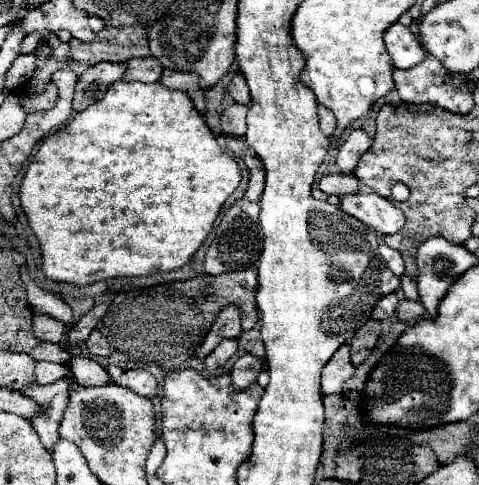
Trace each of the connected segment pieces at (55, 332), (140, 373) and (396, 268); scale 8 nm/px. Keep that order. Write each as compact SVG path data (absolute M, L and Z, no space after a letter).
M34 315L34 327L32 329L34 329L34 335L36 335L38 341L60 343L68 325L64 325L62 321L56 321L48 315Z
M108 365L106 371L116 385L132 389L146 399L154 399L158 393L156 377L144 369L122 369L118 365Z
M380 245L378 247L378 253L382 255L382 259L386 261L386 265L392 269L394 275L402 275L404 273L404 261L402 261L402 255L396 251L396 249L390 249L388 245Z

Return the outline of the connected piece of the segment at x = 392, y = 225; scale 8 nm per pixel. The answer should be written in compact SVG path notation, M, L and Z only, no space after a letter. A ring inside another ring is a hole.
M374 193L346 195L342 197L340 209L382 235L394 235L404 225L404 213L390 199L378 197Z

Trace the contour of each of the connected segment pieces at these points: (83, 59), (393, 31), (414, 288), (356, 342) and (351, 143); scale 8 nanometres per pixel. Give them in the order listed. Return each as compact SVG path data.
M132 25L132 27L104 27L100 33L96 33L96 39L92 43L82 43L77 39L72 39L67 43L60 41L57 36L48 31L34 31L25 36L20 44L20 54L29 52L29 43L38 43L41 39L47 39L50 43L54 43L54 51L58 61L68 61L68 57L74 61L74 69L78 75L82 75L88 67L100 63L100 61L112 61L112 63L124 63L130 59L138 59L138 57L148 57L150 49L148 49L148 35L146 35L146 27L142 25Z
M392 23L384 33L386 49L392 57L392 63L396 69L410 69L424 61L424 51L418 43L418 37L404 25Z
M402 277L402 293L404 293L404 297L406 297L408 301L420 301L418 285L416 285L416 281L412 281L412 279Z
M376 319L366 321L358 329L358 333L350 341L350 359L352 359L354 367L362 365L362 361L370 355L370 351L374 349L374 345L378 341L378 335L380 335L380 323Z
M352 129L348 139L340 145L338 149L338 157L336 157L336 165L340 173L352 173L360 155L370 147L370 137L364 129Z

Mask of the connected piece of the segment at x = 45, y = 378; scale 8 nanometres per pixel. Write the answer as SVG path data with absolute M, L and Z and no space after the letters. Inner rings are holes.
M36 361L36 381L40 385L46 383L54 383L56 379L64 377L68 373L68 369L64 365L58 363L48 363L48 361Z

